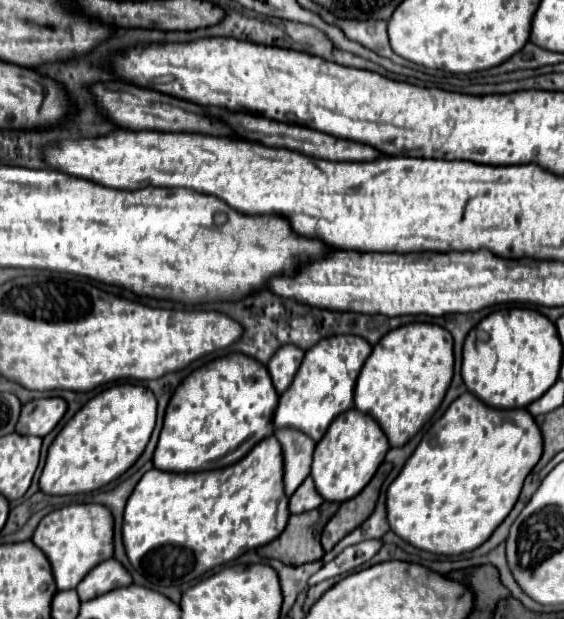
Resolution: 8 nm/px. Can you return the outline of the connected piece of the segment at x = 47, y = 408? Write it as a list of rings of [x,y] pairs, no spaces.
[[[38,398],[22,406],[20,420],[16,424],[18,434],[46,436],[64,416],[66,402],[62,398]]]

